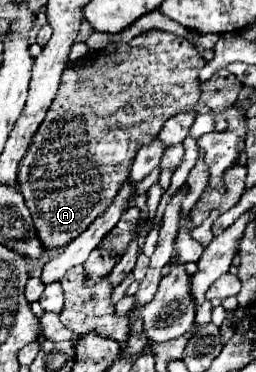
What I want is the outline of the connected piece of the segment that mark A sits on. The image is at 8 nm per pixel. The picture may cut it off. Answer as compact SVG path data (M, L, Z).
M162 30L144 32L136 42L120 44L114 50L100 50L90 60L96 62L82 62L78 68L62 72L58 94L38 130L40 134L34 134L30 150L18 166L18 186L46 250L66 246L78 238L112 204L130 174L136 152L154 140L166 118L196 106L200 98L198 72L206 64L188 40Z

